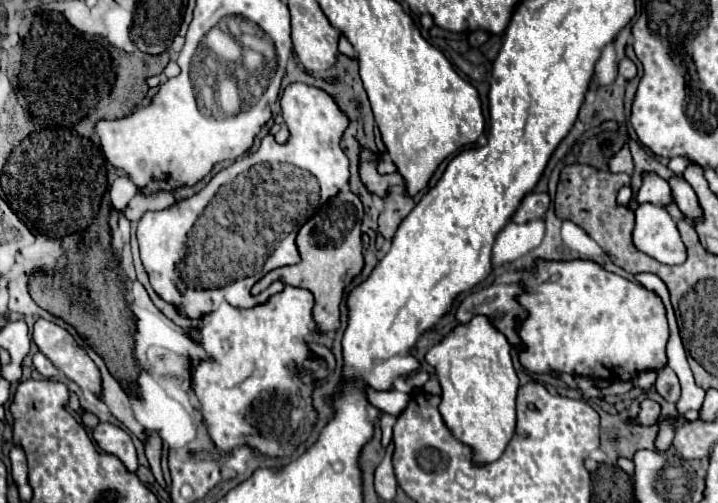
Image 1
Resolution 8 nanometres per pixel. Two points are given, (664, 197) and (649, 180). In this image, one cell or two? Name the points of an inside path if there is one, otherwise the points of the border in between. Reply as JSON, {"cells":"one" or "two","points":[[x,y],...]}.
{"cells":"one","points":[[657,189]]}

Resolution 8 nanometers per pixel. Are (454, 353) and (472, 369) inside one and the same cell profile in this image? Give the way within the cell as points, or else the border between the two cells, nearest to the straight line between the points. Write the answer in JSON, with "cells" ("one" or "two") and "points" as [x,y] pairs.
{"cells":"one","points":[[466,369]]}

